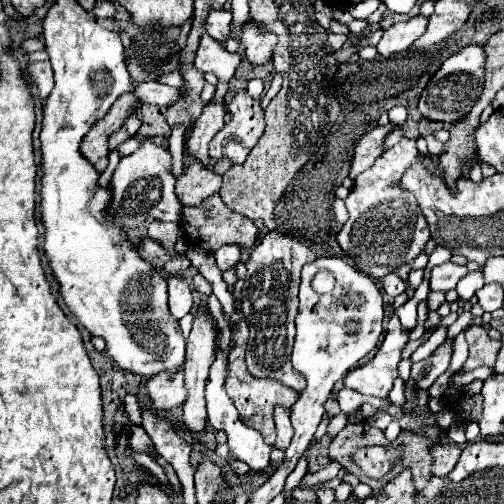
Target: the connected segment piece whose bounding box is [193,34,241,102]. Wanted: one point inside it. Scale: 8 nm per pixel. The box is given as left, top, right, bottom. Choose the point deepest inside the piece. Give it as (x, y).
(211, 57)

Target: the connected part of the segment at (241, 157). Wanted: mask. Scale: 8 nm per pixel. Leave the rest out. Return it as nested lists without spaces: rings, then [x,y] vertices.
[[[241,90],[229,102],[229,112],[233,118],[211,140],[209,154],[213,158],[229,158],[231,164],[243,164],[249,150],[263,134],[263,110],[259,100]]]

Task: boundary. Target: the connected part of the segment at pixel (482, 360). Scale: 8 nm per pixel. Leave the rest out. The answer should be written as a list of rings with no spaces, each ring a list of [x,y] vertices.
[[[471,326],[465,330],[465,338],[469,344],[469,358],[463,370],[475,370],[477,366],[495,366],[495,358],[501,348],[501,340],[491,340],[483,326]]]

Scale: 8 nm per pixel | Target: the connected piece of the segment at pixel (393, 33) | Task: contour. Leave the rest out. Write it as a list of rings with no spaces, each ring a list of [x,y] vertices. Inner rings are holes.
[[[413,16],[407,22],[397,22],[383,30],[383,38],[377,44],[377,50],[381,56],[389,58],[393,54],[405,52],[427,28],[427,18],[423,16]]]

